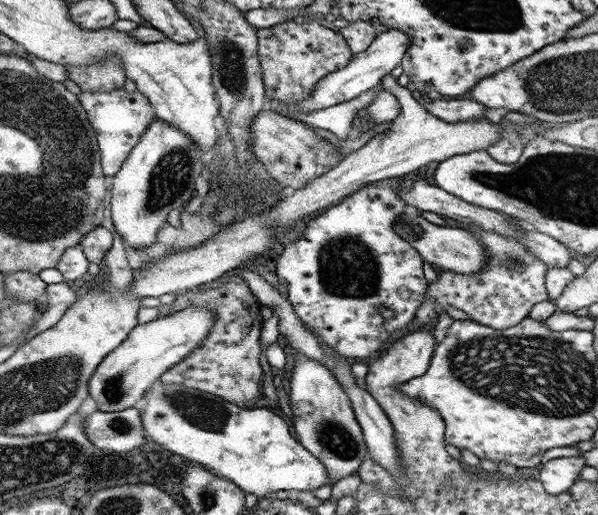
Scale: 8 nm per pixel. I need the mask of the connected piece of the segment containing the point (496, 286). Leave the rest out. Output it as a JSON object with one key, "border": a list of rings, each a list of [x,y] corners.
{"border":[[[473,224],[464,228],[473,232],[482,242],[489,260],[480,272],[474,274],[460,274],[451,270],[443,270],[438,274],[438,281],[430,283],[431,286],[428,287],[428,298],[419,306],[416,320],[420,324],[438,321],[438,310],[447,313],[448,308],[454,306],[466,312],[473,321],[495,329],[505,329],[515,327],[520,320],[526,319],[534,304],[549,300],[546,276],[550,266],[535,256],[524,242]]]}

